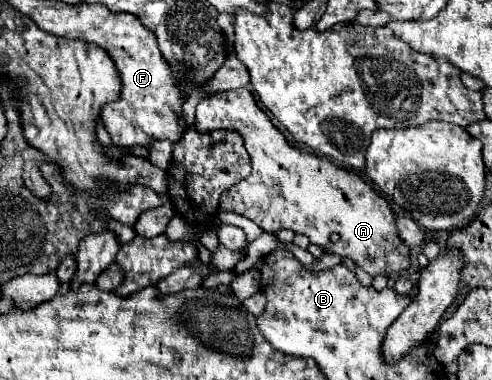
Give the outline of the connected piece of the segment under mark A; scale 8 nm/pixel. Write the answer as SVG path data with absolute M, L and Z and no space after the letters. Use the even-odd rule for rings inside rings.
M241 87L206 95L198 103L194 127L200 133L216 129L236 131L246 143L252 173L248 179L242 179L224 191L220 199L222 211L240 213L268 233L278 233L282 229L302 233L330 253L352 259L372 277L378 273L390 275L410 265L410 249L398 239L394 213L388 201L380 197L356 171L340 165L336 167L324 157L316 157L290 145L272 125L268 115L258 107L250 89ZM334 233L338 235L336 245L330 241Z

